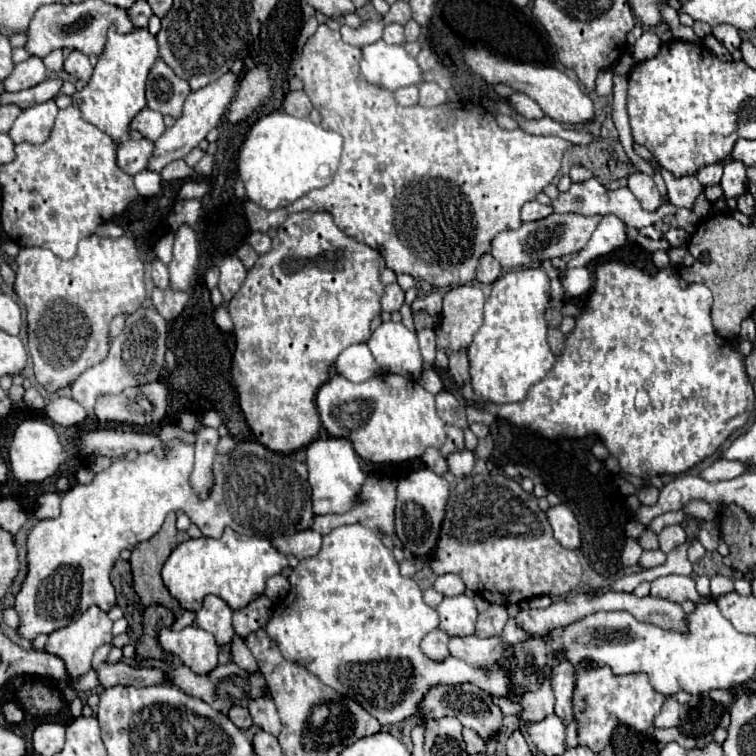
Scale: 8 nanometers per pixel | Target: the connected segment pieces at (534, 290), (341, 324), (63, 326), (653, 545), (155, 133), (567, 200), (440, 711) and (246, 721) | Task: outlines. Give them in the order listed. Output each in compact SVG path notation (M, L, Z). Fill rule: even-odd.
M542 266L538 268L516 268L508 274L500 276L492 284L492 292L484 304L484 324L474 334L472 344L468 346L468 362L470 362L470 378L474 392L484 398L486 402L494 404L508 404L508 402L522 402L532 384L542 380L554 366L556 356L548 344L548 322L544 312L550 302L550 278Z
M298 212L298 214L290 214L286 218L286 222L278 228L276 236L272 238L272 248L270 252L258 256L256 264L248 270L248 276L242 284L242 288L234 294L234 298L230 300L228 308L230 308L230 316L234 322L234 336L236 336L236 352L234 352L234 362L232 362L232 378L240 396L240 408L248 420L248 426L252 428L254 436L258 438L258 442L262 446L266 446L272 452L278 454L290 454L296 452L300 448L306 448L320 432L320 416L314 404L314 396L318 392L318 388L328 380L328 370L330 366L336 362L338 354L356 342L366 342L370 338L370 322L376 314L380 314L380 298L384 294L384 284L380 280L380 252L366 246L364 242L358 242L356 238L346 236L332 220L332 216L328 212Z
M90 236L78 244L78 254L70 260L62 260L46 248L20 248L16 258L18 274L14 290L18 300L26 306L28 316L28 348L34 360L36 380L48 390L56 392L62 386L72 384L86 368L102 362L108 352L108 326L118 314L130 314L146 298L144 290L144 264L130 238L98 238Z
M644 530L644 534L640 536L640 546L642 546L644 550L656 550L656 548L658 548L656 532L652 532L652 530Z
M144 108L142 112L138 112L132 122L130 122L130 128L140 132L144 138L150 138L150 140L158 140L162 136L162 132L166 130L164 128L164 118L160 112L154 112L150 108Z
M588 178L588 180L582 180L582 182L572 182L572 186L566 192L560 192L558 198L552 200L552 208L554 208L554 212L582 212L586 216L592 216L592 214L616 214L628 226L634 226L634 228L652 226L654 222L658 222L660 218L664 218L664 216L668 216L672 212L670 204L662 204L662 208L658 208L656 212L646 212L640 206L640 202L636 200L636 196L626 186L616 188L616 190L608 190L596 178Z
M438 684L432 686L426 696L422 698L418 712L422 718L442 718L442 716L454 716L462 722L462 726L472 728L480 734L482 740L488 740L488 736L494 730L502 728L502 712L500 708L492 702L490 694L486 694L484 690L480 690L474 684L458 684L458 686L446 686L446 684Z
M232 706L230 712L228 712L230 720L240 728L240 730L248 730L252 726L252 716L248 714L246 708L240 708L240 706Z

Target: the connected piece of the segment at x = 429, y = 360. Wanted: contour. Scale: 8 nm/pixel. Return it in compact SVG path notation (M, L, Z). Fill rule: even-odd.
M424 328L418 332L418 342L420 342L420 354L424 360L424 366L432 366L434 364L434 356L436 356L436 336L432 328Z

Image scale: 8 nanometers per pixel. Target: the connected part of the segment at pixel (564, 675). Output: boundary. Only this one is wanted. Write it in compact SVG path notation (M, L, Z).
M556 652L556 664L552 668L552 688L556 694L556 708L554 712L564 720L572 720L572 688L574 688L574 666L566 660L566 652Z

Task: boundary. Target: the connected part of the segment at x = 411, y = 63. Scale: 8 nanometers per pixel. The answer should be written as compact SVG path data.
M384 40L360 48L360 78L368 84L398 90L402 86L420 84L420 68L402 46L390 46Z

